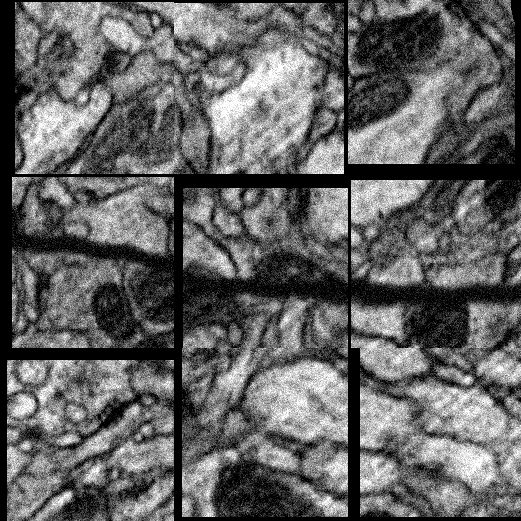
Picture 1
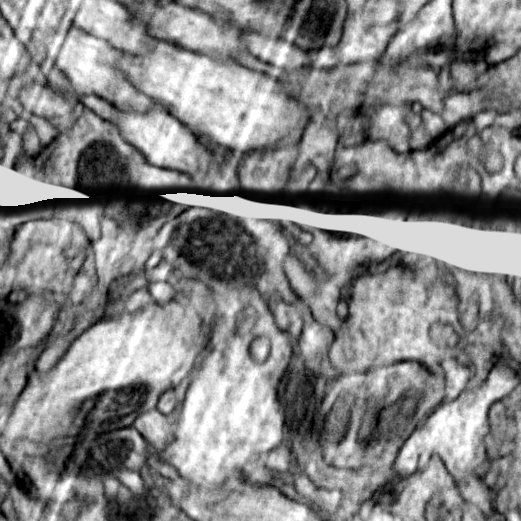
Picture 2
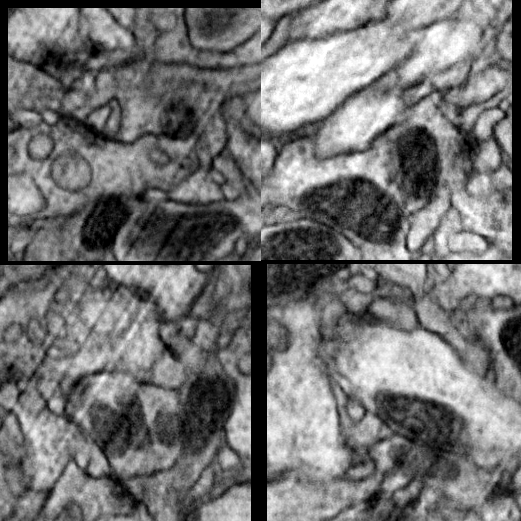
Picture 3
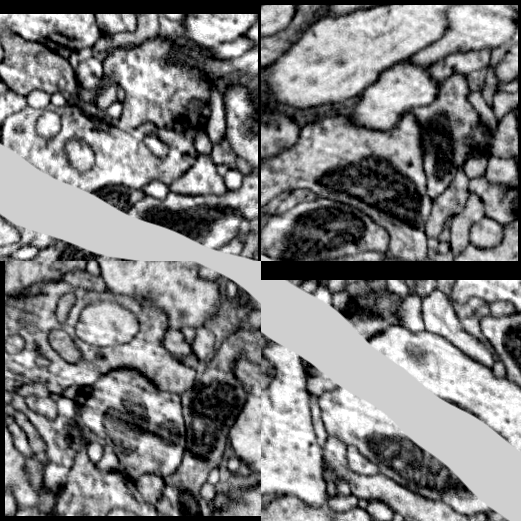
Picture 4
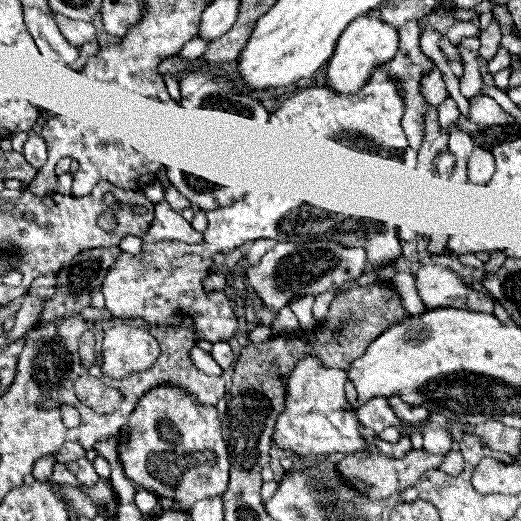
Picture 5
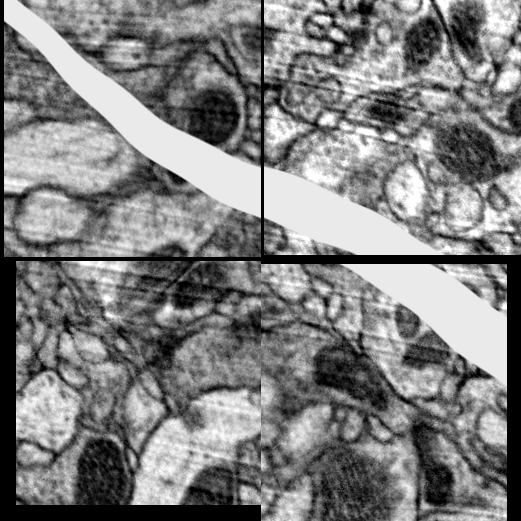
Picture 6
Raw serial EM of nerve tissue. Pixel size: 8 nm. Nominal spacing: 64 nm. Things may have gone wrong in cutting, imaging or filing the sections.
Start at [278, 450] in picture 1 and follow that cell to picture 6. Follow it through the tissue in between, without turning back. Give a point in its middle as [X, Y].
[123, 53]

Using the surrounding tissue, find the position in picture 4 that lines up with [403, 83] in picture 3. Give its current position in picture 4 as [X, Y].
[424, 65]

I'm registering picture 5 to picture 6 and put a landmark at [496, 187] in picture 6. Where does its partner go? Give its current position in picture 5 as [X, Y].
[59, 407]

